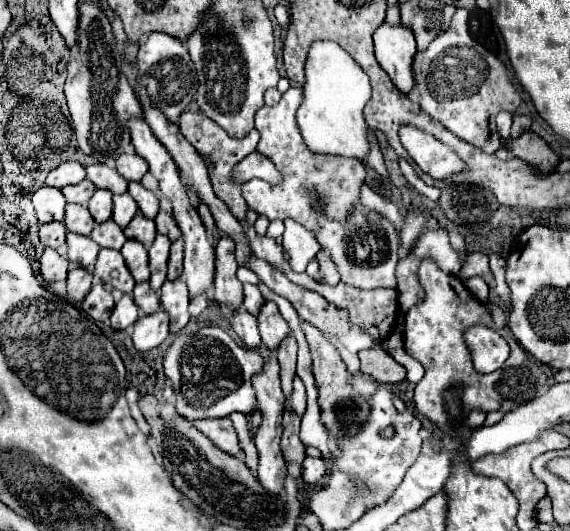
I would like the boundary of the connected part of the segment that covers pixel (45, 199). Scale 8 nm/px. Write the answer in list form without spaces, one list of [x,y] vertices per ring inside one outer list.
[[[39,187],[33,193],[33,207],[37,211],[37,219],[41,223],[49,223],[49,221],[63,221],[65,217],[65,197],[61,193],[61,189],[55,187]]]

